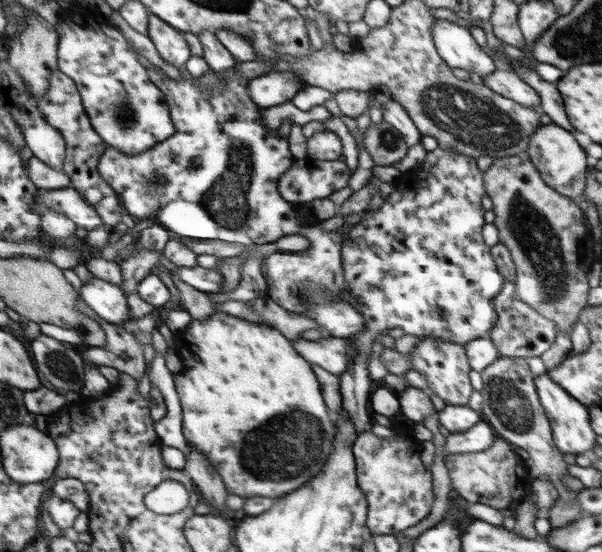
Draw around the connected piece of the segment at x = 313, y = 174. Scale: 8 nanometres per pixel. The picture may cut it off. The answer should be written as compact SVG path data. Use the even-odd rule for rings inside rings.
M312 157L296 159L280 182L280 194L288 202L305 204L323 199L349 186L352 172L345 162L318 160Z

